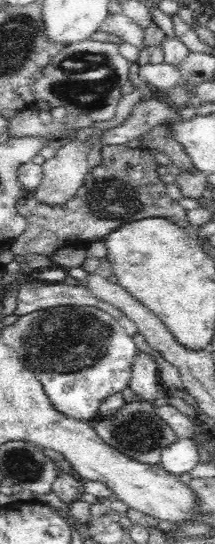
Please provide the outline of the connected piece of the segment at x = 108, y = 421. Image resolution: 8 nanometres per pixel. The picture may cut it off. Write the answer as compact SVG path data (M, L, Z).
M142 400L125 403L114 415L107 418L97 416L93 420L93 427L97 435L109 446L113 446L123 454L135 460L159 465L161 450L179 438L174 431L155 414L156 403L143 402Z

